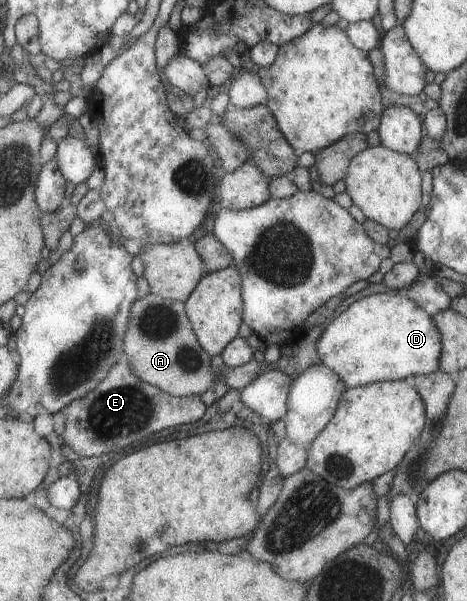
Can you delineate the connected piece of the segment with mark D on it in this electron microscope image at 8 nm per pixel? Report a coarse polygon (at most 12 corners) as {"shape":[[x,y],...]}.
{"shape":[[406,294],[365,296],[315,343],[347,388],[439,369]]}

